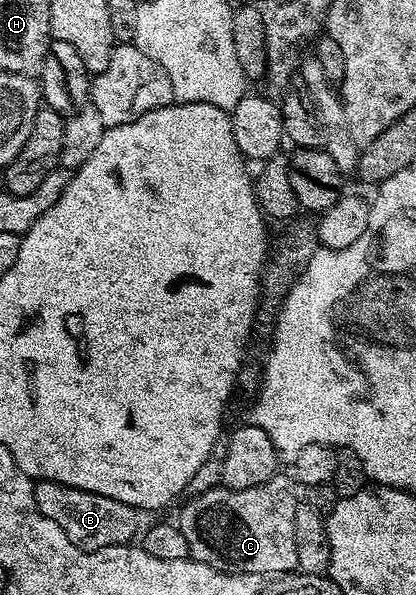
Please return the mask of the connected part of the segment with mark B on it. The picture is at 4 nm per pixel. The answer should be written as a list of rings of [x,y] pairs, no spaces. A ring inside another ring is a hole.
[[[34,482],[36,508],[52,520],[82,550],[99,550],[113,546],[125,546],[139,537],[139,511],[128,504],[120,504],[120,500],[112,500],[112,496],[100,496],[96,492],[84,492],[80,488],[72,488],[55,482]]]

